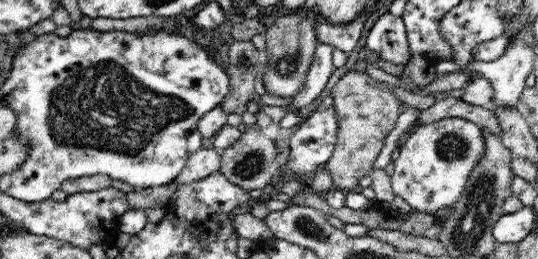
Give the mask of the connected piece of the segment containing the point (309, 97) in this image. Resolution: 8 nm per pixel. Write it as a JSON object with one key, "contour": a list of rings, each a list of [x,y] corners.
{"contour":[[[320,43],[317,46],[314,60],[310,66],[310,70],[307,72],[306,84],[304,88],[294,96],[294,101],[289,106],[285,107],[287,111],[296,109],[301,109],[302,111],[317,100],[333,72],[334,50],[335,47],[328,44]]]}

